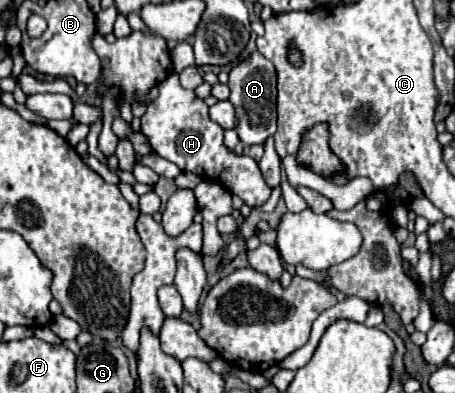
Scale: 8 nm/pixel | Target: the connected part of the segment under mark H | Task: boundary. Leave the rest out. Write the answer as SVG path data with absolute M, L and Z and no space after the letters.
M171 73L159 85L159 97L147 107L145 115L141 117L141 131L147 135L149 143L153 145L155 153L163 159L173 161L185 173L197 173L203 179L211 179L223 187L227 187L249 207L263 205L269 195L271 187L267 187L259 165L253 157L237 155L223 143L223 129L209 119L207 105L199 99L193 91L183 89L179 85L177 73Z

